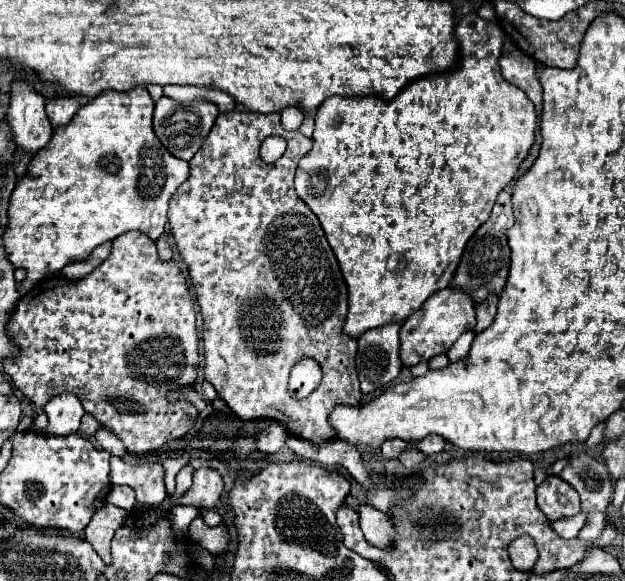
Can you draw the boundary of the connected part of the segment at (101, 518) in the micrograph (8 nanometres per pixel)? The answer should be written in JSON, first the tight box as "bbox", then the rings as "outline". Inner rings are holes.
{"bbox":[84,504,128,562],"outline":[[[104,504],[96,514],[94,518],[90,520],[90,524],[86,526],[84,530],[84,536],[86,540],[94,546],[94,550],[98,552],[98,556],[104,560],[104,562],[112,562],[112,556],[110,556],[110,542],[114,538],[114,532],[122,526],[122,522],[126,520],[128,512],[114,506],[114,504]]]}

